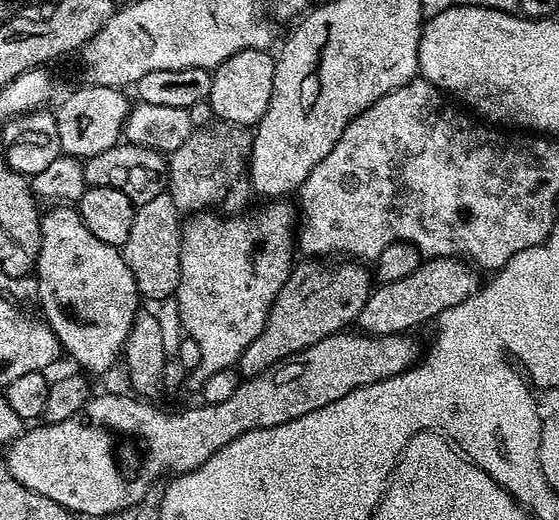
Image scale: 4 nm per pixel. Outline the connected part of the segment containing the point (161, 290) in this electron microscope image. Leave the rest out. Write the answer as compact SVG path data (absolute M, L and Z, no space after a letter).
M155 193L135 209L132 229L122 247L125 262L133 279L136 280L139 295L143 299L161 302L177 293L180 278L179 244L181 242L182 218L169 193Z

